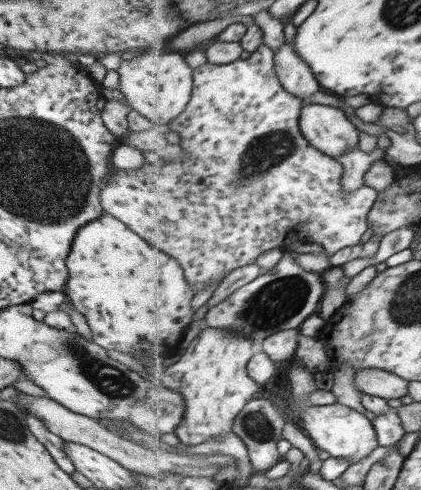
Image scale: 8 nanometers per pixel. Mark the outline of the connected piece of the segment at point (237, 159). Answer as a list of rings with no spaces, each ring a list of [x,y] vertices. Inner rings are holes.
[[[262,45],[248,59],[240,59],[227,65],[215,65],[207,62],[198,67],[196,77],[198,77],[198,91],[202,89],[200,91],[202,97],[212,97],[212,91],[214,91],[214,95],[218,99],[196,99],[194,97],[192,105],[188,105],[186,111],[168,124],[165,130],[170,133],[174,141],[173,153],[153,158],[150,164],[140,167],[140,171],[138,169],[130,171],[130,173],[114,171],[111,177],[106,178],[99,191],[99,202],[102,209],[108,215],[112,215],[114,219],[122,221],[128,229],[132,229],[136,235],[140,235],[154,249],[160,249],[160,245],[164,245],[164,251],[168,255],[176,257],[180,261],[180,265],[184,265],[184,271],[188,273],[188,281],[192,281],[191,287],[195,293],[204,291],[210,283],[220,284],[221,280],[239,267],[256,264],[258,257],[271,249],[283,247],[285,251],[289,252],[290,245],[294,245],[296,241],[317,243],[323,246],[330,255],[334,255],[336,251],[340,251],[344,247],[358,245],[360,239],[364,237],[364,233],[370,229],[368,216],[379,197],[379,191],[365,185],[352,195],[348,195],[344,191],[343,176],[346,170],[344,170],[343,163],[316,149],[316,146],[313,146],[303,134],[299,124],[300,116],[303,113],[303,101],[295,94],[289,93],[283,86],[283,82],[280,81],[279,75],[276,74],[275,53],[272,53],[272,49],[268,45]]]

